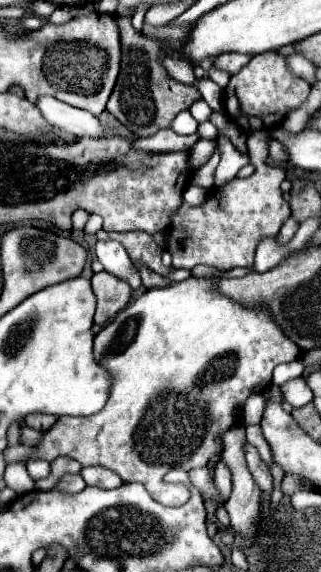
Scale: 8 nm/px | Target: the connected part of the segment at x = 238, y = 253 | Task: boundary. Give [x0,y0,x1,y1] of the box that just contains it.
[166,132,290,270]

